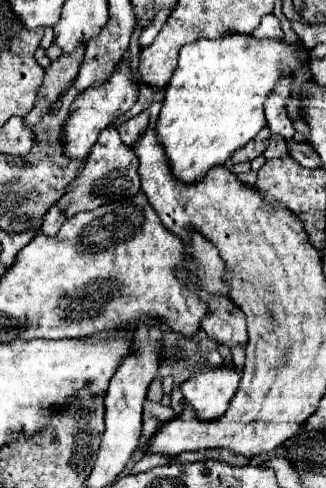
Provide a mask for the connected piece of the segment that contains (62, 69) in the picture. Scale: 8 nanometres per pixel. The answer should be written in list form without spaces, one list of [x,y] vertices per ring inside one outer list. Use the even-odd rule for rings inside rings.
[[[76,47],[76,51],[72,55],[62,55],[60,59],[50,63],[50,67],[46,69],[42,87],[38,91],[36,105],[24,117],[26,127],[32,129],[46,115],[44,111],[50,109],[60,99],[60,95],[72,85],[72,81],[78,75],[78,67],[80,67],[82,59],[84,59],[84,47]]]

